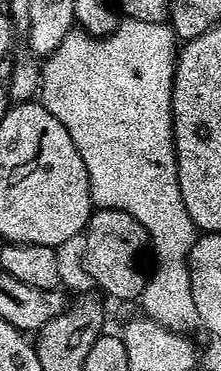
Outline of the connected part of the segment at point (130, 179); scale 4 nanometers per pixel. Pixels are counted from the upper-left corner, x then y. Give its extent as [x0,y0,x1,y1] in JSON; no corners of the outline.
[38,17,201,332]

